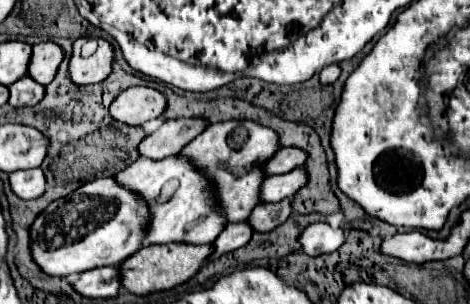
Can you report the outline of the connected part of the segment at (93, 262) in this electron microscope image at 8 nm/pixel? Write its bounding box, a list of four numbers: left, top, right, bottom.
[29,178,147,278]

